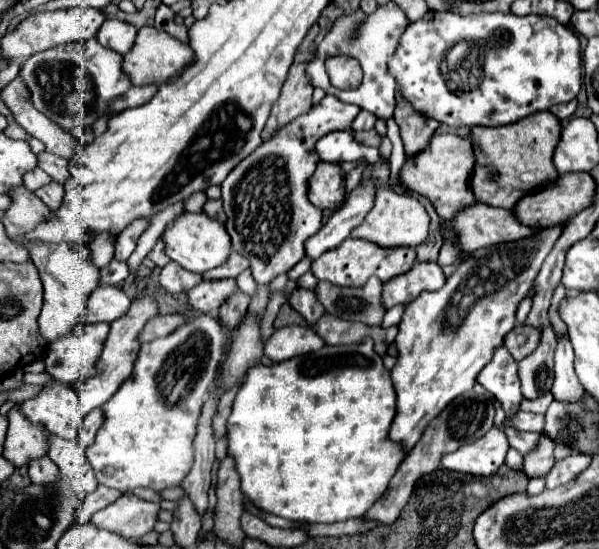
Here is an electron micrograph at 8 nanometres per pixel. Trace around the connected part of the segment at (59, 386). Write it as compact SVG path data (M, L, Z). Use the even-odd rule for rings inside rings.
M58 379L48 381L36 397L18 403L18 411L32 423L40 423L64 439L76 439L82 421L76 391Z

